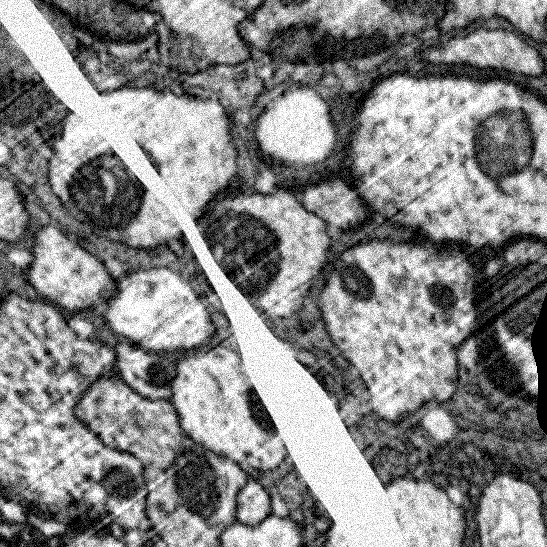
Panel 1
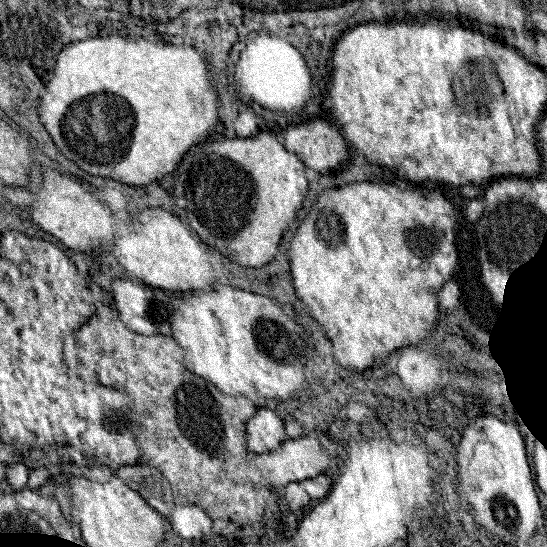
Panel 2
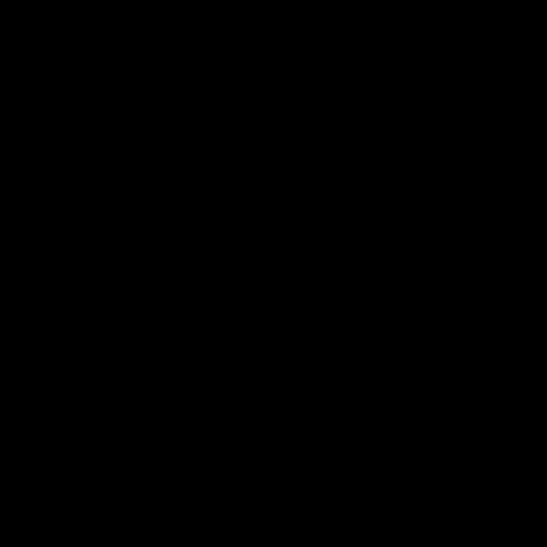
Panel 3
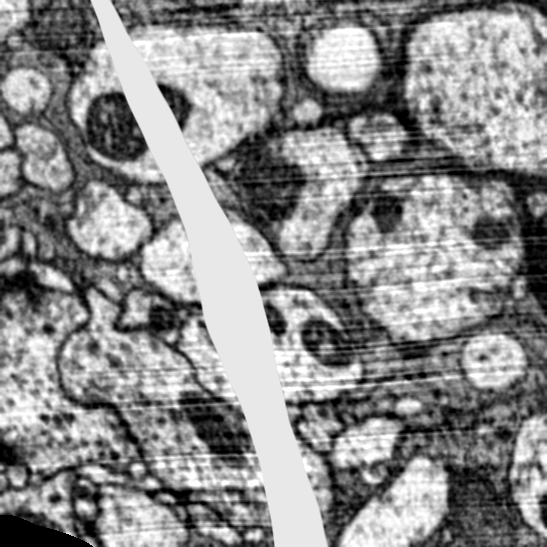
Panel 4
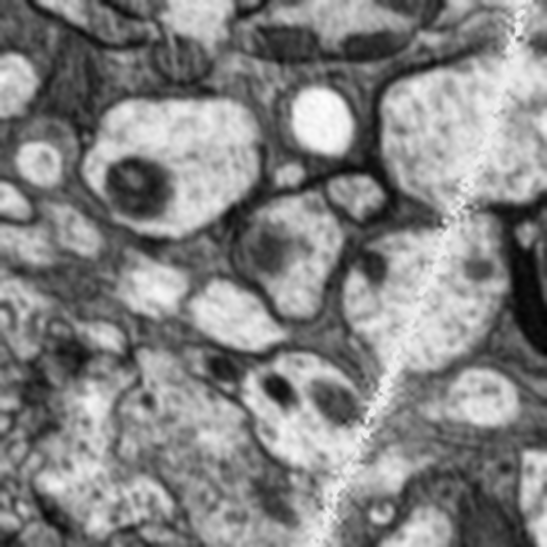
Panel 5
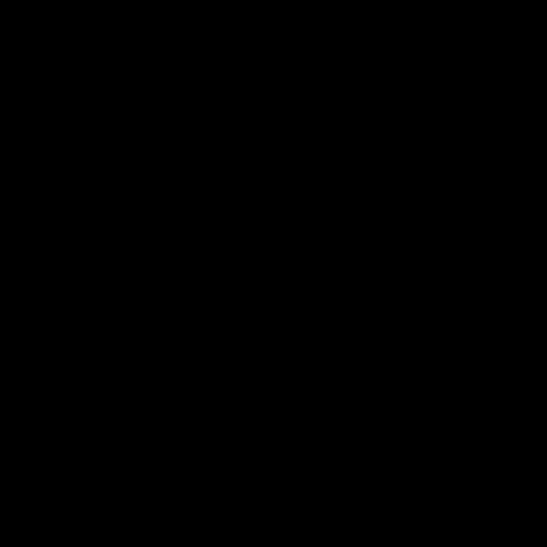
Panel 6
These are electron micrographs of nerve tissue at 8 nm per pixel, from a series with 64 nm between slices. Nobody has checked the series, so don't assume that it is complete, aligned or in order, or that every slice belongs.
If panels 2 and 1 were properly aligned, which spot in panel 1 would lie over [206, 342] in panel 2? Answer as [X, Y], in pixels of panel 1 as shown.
[207, 408]

